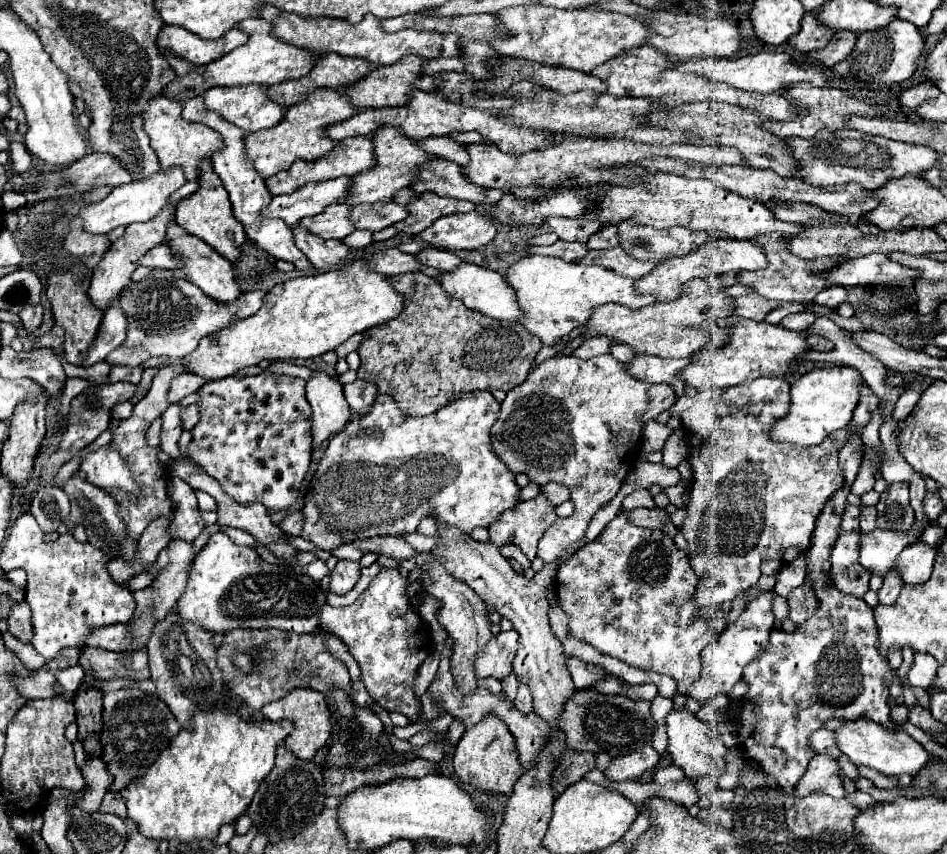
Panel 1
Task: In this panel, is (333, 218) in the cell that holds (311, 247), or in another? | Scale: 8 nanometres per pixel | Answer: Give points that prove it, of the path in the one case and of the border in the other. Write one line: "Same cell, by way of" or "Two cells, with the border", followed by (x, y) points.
Two cells, with the border (295, 226), (299, 226), (302, 229), (305, 229), (306, 231), (309, 231), (310, 233), (313, 233), (318, 237), (323, 237), (327, 240), (343, 240)

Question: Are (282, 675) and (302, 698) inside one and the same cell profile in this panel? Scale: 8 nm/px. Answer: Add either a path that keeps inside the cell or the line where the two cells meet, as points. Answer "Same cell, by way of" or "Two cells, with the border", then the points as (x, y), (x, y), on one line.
Two cells, with the border (259, 714), (262, 707), (272, 703), (272, 701), (281, 699), (295, 688), (315, 689), (323, 693), (325, 698), (327, 698)

